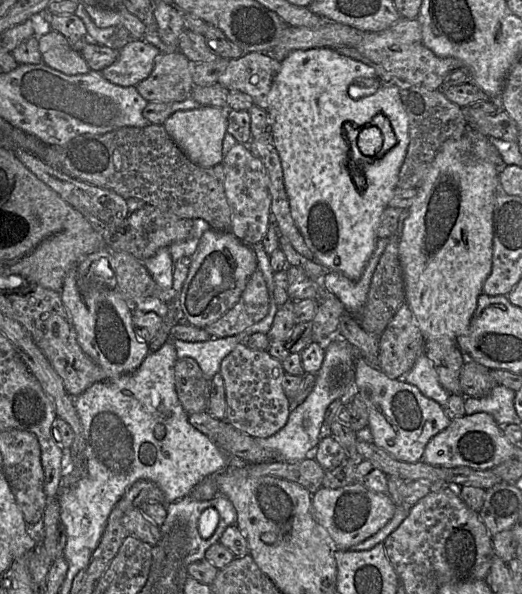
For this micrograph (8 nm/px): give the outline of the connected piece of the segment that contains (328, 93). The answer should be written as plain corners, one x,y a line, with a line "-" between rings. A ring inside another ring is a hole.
330,47
310,48
306,50
294,50
290,52
287,57
281,62
281,68
274,78
270,92
268,94
268,109
270,131
272,133
272,143
276,148
283,169
283,177
286,193
289,200
289,206
292,218
295,225
302,234
304,241
308,248
314,255
314,260
321,264
326,271
339,272
350,280
358,281
364,269
371,258
377,243
376,230
380,220
380,216
384,209
388,207
388,202
392,197
394,190
397,188
397,181
400,168
406,157
407,149
410,142
408,116
401,100
398,87
391,82
381,82
376,70
360,61
346,57
338,53
335,49
-
376,114
384,114
390,121
392,129
397,139
396,145
389,150
385,155
376,158
372,161
358,163
358,168
362,173
358,173
358,169
353,167
353,159
350,153
350,145
344,135
344,124
350,123
352,127
363,129
-
354,174
358,180
359,176
363,174
366,179
366,187
363,191
358,190
354,183

